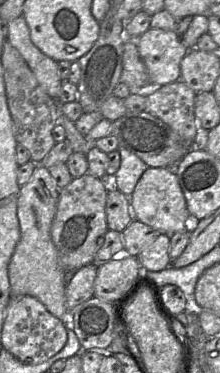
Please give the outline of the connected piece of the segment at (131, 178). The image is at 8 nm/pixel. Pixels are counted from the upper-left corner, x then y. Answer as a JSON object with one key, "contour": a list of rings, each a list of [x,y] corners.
{"contour":[[[119,146],[120,167],[114,176],[108,176],[104,180],[111,186],[130,197],[135,189],[137,182],[148,168],[146,163],[128,149]]]}

